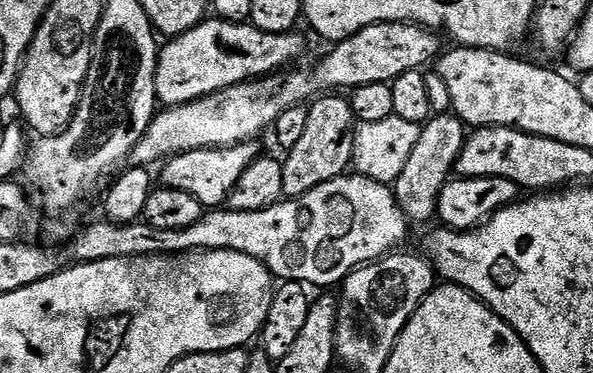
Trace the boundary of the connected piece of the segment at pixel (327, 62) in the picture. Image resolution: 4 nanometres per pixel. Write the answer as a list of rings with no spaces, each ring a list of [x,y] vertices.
[[[379,21],[353,37],[333,44],[329,48],[332,50],[313,67],[312,73],[292,73],[284,78],[269,75],[185,105],[161,108],[142,139],[138,139],[127,164],[132,167],[159,166],[169,157],[191,149],[225,149],[227,145],[256,141],[263,129],[271,130],[275,126],[282,111],[311,102],[317,95],[351,91],[366,83],[391,83],[398,79],[398,75],[406,75],[406,71],[427,70],[442,52],[440,40],[439,32],[410,21]]]

